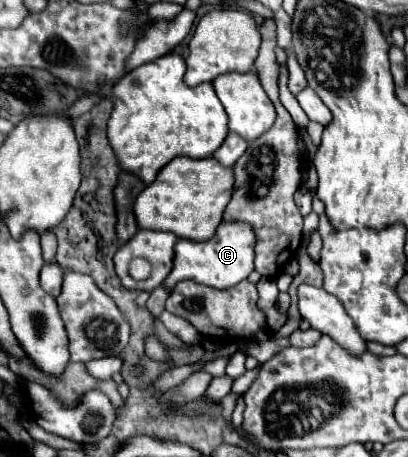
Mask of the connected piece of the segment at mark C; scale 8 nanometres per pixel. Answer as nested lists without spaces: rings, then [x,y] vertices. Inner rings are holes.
[[[222,221],[216,235],[202,243],[180,239],[176,243],[174,269],[166,277],[164,287],[168,289],[168,293],[172,293],[174,285],[182,279],[192,279],[214,289],[234,287],[254,271],[254,243],[256,243],[254,229],[250,223],[244,221]]]

